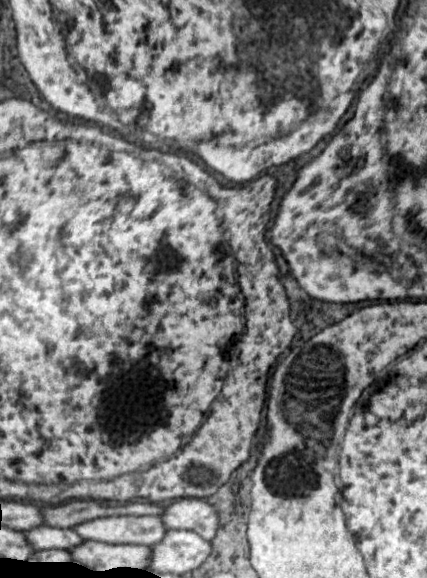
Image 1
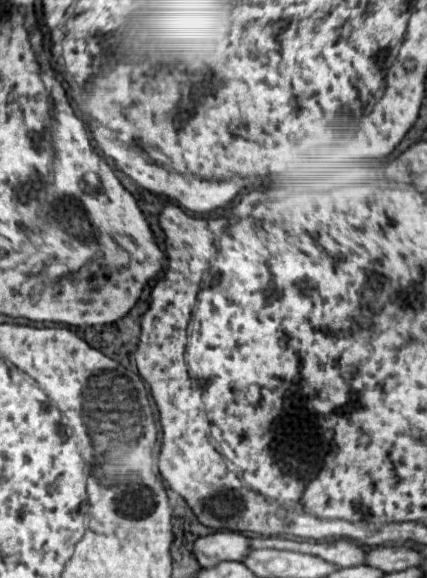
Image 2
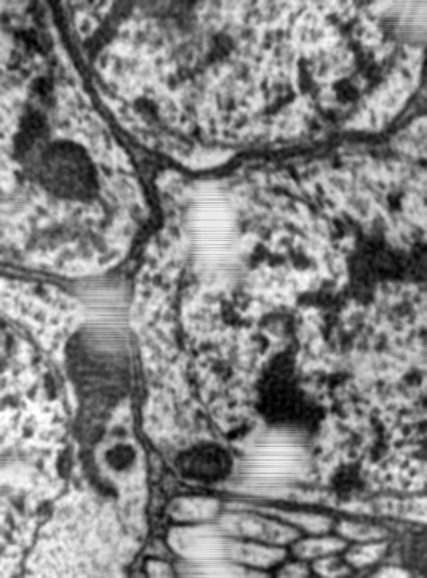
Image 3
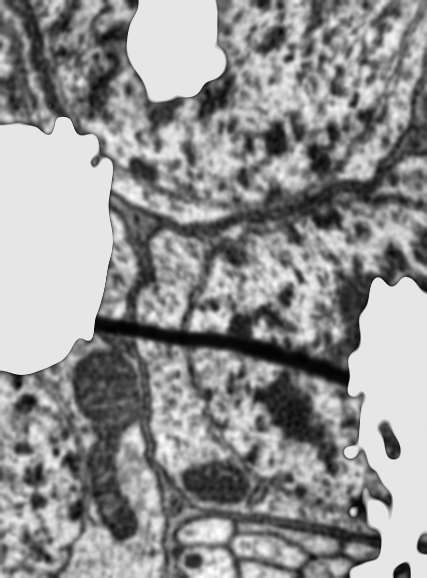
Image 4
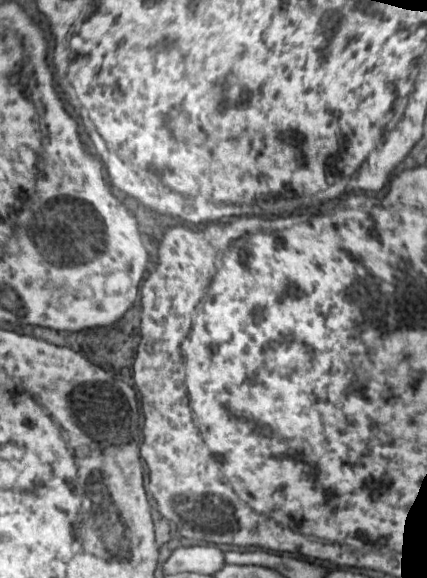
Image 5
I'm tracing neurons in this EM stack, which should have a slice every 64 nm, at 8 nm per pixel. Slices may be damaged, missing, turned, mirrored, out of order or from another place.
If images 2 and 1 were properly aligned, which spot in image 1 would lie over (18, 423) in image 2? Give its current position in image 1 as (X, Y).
(411, 404)

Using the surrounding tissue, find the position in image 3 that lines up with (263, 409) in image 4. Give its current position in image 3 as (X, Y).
(248, 391)

